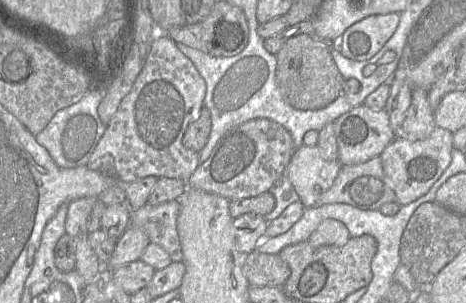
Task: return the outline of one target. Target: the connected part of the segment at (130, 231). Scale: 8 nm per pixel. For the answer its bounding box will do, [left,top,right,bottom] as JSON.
[105,225,150,271]

